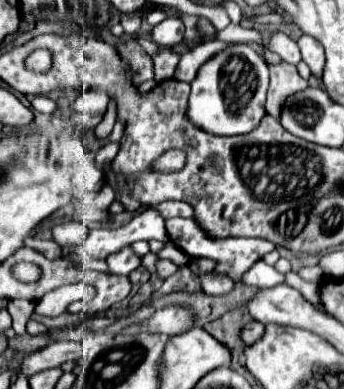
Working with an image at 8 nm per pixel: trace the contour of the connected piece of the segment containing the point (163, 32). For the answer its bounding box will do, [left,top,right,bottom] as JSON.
[151,19,183,47]

